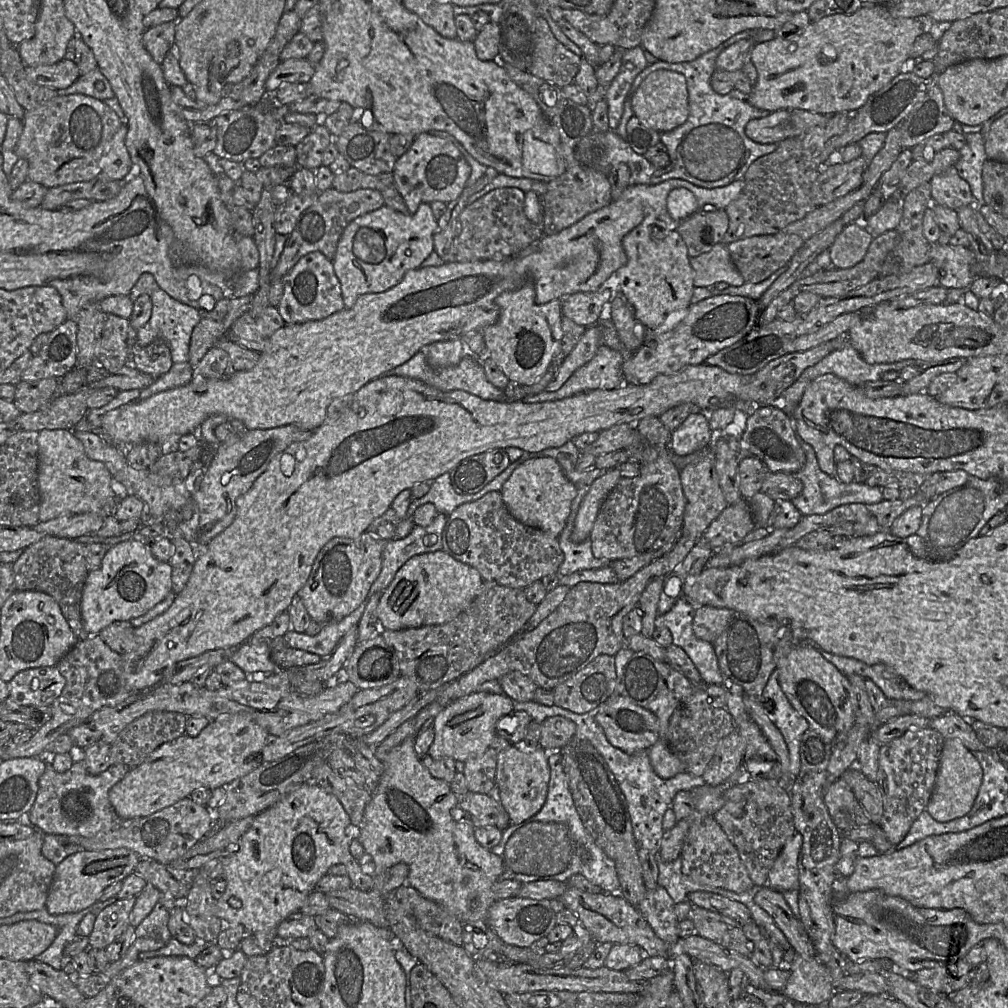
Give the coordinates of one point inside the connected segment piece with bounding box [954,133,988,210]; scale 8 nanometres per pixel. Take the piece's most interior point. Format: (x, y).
(970, 165)

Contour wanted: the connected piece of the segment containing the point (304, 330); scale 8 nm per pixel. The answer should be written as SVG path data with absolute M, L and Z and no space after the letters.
M669 179L658 184L648 185L648 184L630 184L616 200L612 200L605 207L592 212L586 215L577 223L572 226L565 228L559 233L553 235L544 235L536 245L530 245L528 249L521 252L519 256L515 256L503 261L497 260L486 260L486 261L475 261L475 262L448 262L440 266L432 267L420 267L417 269L409 270L403 277L403 279L394 287L389 290L381 293L368 293L360 295L355 304L350 309L343 309L339 312L336 312L322 320L311 320L304 323L298 324L288 324L282 326L278 329L273 335L269 338L265 349L259 356L259 361L257 364L248 371L239 371L234 372L230 376L225 378L212 378L204 382L203 384L191 384L190 382L186 385L169 389L158 394L155 394L144 400L137 400L125 405L122 405L112 411L107 412L101 417L101 428L100 431L97 431L111 444L127 449L130 446L140 444L143 442L150 442L158 444L162 447L162 453L166 449L172 448L174 443L177 443L177 440L187 434L198 433L198 428L200 425L212 414L224 414L229 418L236 419L241 421L247 429L270 429L276 428L285 425L295 425L303 430L314 431L320 425L322 425L326 420L327 408L328 406L337 398L344 397L349 394L356 393L361 387L370 382L373 379L376 379L382 376L384 373L388 372L391 369L396 368L399 365L402 365L413 357L417 352L423 350L426 346L437 341L449 341L462 339L464 335L471 334L473 331L482 331L487 326L493 325L497 322L499 318L499 308L495 303L496 297L505 291L512 291L520 288L524 283L530 281L535 288L535 302L539 305L545 304L553 299L563 299L568 295L574 294L576 292L595 292L603 284L608 284L610 282L611 275L624 266L627 263L627 256L622 246L623 237L629 233L632 229L638 226L647 215L656 214L657 218L665 224L665 229L670 231L675 231L678 229L680 222L674 220L668 213L667 210L667 196L669 192L675 188L686 188L691 191L698 202L699 210L704 211L710 208L712 209L725 209L731 202L737 200L745 188L745 181L739 179L733 181L732 183L717 188L703 188L696 186L683 179Z

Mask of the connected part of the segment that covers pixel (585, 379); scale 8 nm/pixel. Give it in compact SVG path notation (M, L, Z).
M602 345L595 356L578 368L559 390L527 395L522 401L528 404L549 402L591 390L616 389L625 384L622 363L622 352Z

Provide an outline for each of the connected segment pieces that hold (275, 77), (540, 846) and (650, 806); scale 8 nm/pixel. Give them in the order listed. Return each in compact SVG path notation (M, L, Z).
M306 58L280 61L265 82L265 91L272 92L285 84L307 83L315 72Z
M552 751L548 752L548 754L550 780L545 804L536 815L525 822L519 825L510 824L503 831L501 842L491 850L502 859L503 873L499 880L516 880L522 884L545 880L566 882L572 875L581 874L587 881L599 886L603 892L619 894L620 883L613 860L594 843L575 809L563 770L562 754L560 751Z
M624 637L623 647L614 656L616 668L615 691L603 704L585 714L576 714L555 705L545 706L534 701L514 701L513 706L514 711L524 711L531 717L533 721L538 723L542 723L545 719L550 717L561 716L573 721L576 724L577 729L573 738L587 740L597 749L615 776L621 790L627 799L633 834L637 842L637 851L638 848L649 850L657 862L657 859L659 859L661 840L665 832L662 827L663 817L665 812L670 807L672 807L675 795L679 791L691 792L694 788L701 787L706 783L703 777L694 776L687 772L679 773L670 779L660 778L652 768L647 751L638 751L633 754L627 754L622 750L615 748L607 740L603 729L597 724L595 717L599 711L612 701L615 701L617 697L620 696L618 688L620 684L621 670L628 662L628 660L633 656L633 654L634 652L627 646L627 641Z

